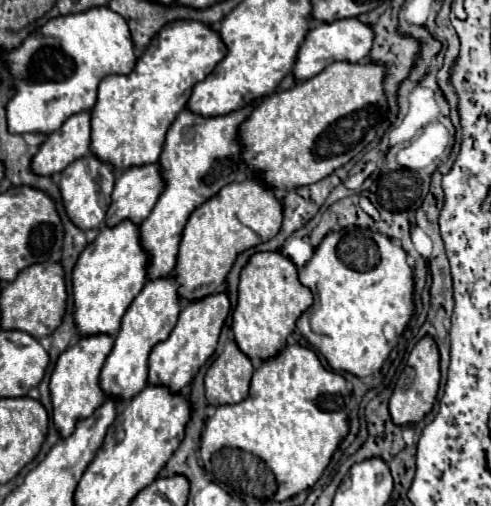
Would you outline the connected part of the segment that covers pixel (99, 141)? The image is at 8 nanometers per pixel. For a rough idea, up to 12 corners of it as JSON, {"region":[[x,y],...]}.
{"region":[[171,22],[129,76],[105,76],[91,152],[121,174],[155,164],[197,82],[225,56]]}

